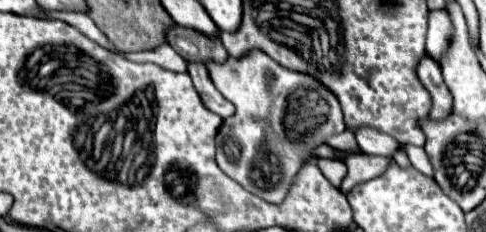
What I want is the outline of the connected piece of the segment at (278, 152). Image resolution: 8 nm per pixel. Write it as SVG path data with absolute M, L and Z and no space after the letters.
M251 49L239 59L229 57L225 63L207 61L205 65L217 91L237 107L237 113L225 119L217 133L217 165L249 193L269 203L285 199L295 173L307 163L309 151L333 133L340 134L329 137L326 144L352 153L392 157L400 147L393 137L370 127L357 129L355 135L346 130L337 97L321 81L281 67L259 49Z

